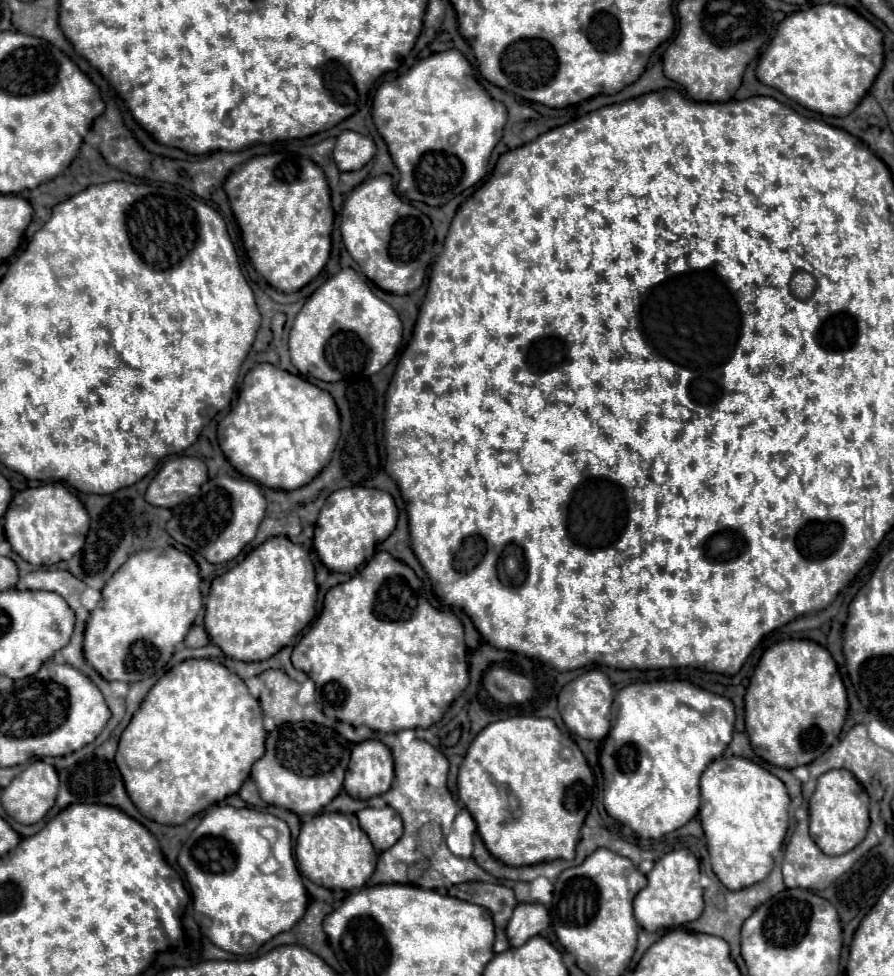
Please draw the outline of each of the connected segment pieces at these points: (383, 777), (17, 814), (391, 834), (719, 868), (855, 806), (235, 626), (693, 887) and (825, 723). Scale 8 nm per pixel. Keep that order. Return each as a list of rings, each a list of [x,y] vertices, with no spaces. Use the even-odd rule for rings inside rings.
[[[362,741],[354,745],[344,789],[354,799],[372,799],[390,789],[394,779],[394,761],[382,741]]]
[[[44,761],[30,763],[2,793],[4,811],[22,825],[38,823],[54,805],[58,773]]]
[[[366,807],[356,813],[360,827],[368,833],[376,851],[390,849],[402,837],[402,817],[392,807]]]
[[[720,757],[708,765],[700,779],[701,805],[698,811],[700,823],[706,835],[708,853],[712,861],[712,869],[716,877],[730,889],[738,891],[762,881],[774,865],[778,857],[786,831],[788,831],[788,807],[790,797],[786,793],[784,783],[774,777],[770,771],[760,765],[744,759],[744,757]]]
[[[834,769],[818,777],[814,795],[810,797],[810,837],[826,855],[842,855],[854,849],[868,831],[870,799],[864,787],[846,769]]]
[[[270,537],[248,553],[242,563],[234,565],[230,571],[212,581],[204,627],[212,643],[218,645],[228,657],[238,661],[264,661],[282,647],[294,643],[294,639],[312,623],[316,613],[316,593],[318,585],[314,581],[314,567],[308,551],[302,545],[292,543],[288,537]]]
[[[678,849],[660,857],[646,877],[648,885],[634,899],[634,917],[648,933],[654,933],[658,929],[674,929],[692,923],[702,915],[704,901],[702,901],[700,869],[698,859],[690,849]]]
[[[788,639],[764,651],[744,695],[746,735],[758,757],[794,769],[818,759],[840,735],[848,699],[832,655],[818,643]]]

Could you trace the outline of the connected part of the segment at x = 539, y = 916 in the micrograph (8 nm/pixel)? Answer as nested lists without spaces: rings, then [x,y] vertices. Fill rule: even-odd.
[[[518,903],[506,929],[510,947],[524,945],[530,937],[542,933],[548,925],[550,917],[542,903]]]

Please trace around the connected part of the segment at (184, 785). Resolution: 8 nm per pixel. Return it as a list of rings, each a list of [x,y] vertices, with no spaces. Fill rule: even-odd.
[[[186,659],[164,673],[148,691],[120,737],[116,765],[126,791],[142,815],[164,825],[182,825],[192,815],[234,795],[248,779],[254,761],[264,755],[262,709],[246,683],[212,659]]]

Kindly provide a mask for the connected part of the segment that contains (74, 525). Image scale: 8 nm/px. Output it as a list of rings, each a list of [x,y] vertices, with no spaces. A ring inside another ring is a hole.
[[[48,483],[16,493],[4,515],[4,531],[12,549],[32,565],[54,565],[72,559],[84,545],[88,533],[88,513],[80,499],[62,483]]]

